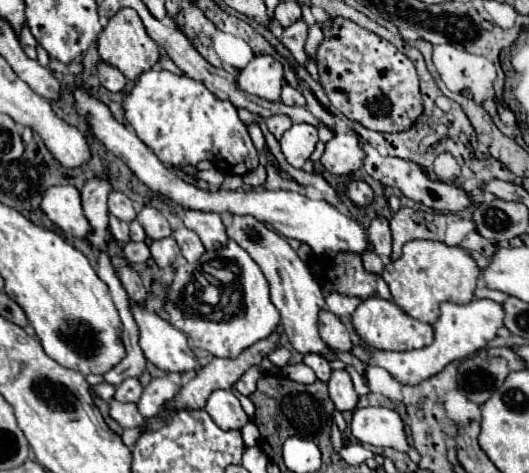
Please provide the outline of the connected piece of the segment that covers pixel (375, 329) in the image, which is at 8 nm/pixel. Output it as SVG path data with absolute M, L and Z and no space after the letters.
M382 298L362 300L362 304L352 314L352 326L356 328L356 332L366 344L380 350L416 350L416 348L430 346L434 340L434 328L430 324L412 318L398 304Z

